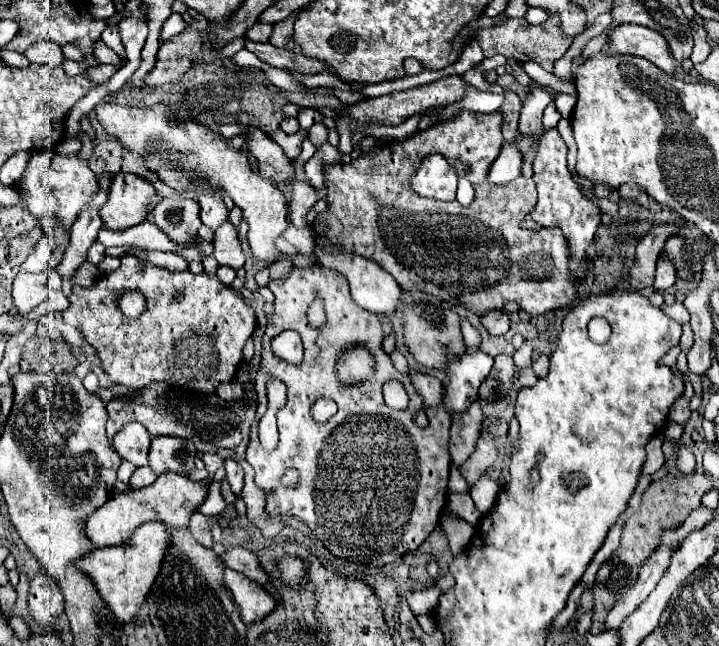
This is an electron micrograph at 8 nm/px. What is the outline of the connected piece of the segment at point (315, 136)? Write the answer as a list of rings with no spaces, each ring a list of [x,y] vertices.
[[[314,124],[312,126],[312,144],[320,148],[326,142],[328,142],[328,128],[324,124]]]

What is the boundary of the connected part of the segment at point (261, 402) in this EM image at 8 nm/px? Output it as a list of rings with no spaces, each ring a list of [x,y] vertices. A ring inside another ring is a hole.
[[[294,266],[290,276],[284,280],[272,280],[268,288],[274,292],[274,312],[268,316],[268,326],[262,338],[262,364],[264,368],[256,374],[256,392],[258,392],[258,410],[256,420],[252,424],[252,436],[246,450],[248,464],[256,470],[256,486],[266,492],[266,512],[270,516],[300,516],[304,524],[316,534],[318,540],[324,542],[324,546],[338,558],[354,560],[360,564],[370,566],[384,566],[394,562],[406,552],[414,552],[438,526],[440,514],[446,506],[448,496],[448,478],[450,478],[450,454],[448,454],[448,432],[450,432],[450,414],[442,408],[426,408],[430,424],[426,428],[418,428],[412,420],[414,412],[424,408],[422,398],[416,394],[416,390],[410,384],[408,374],[400,374],[392,362],[390,356],[382,350],[382,324],[376,314],[360,308],[348,290],[348,282],[338,274],[322,266],[308,266],[298,268]],[[322,298],[324,300],[324,312],[326,322],[320,328],[314,328],[308,322],[308,308],[310,304]],[[282,330],[296,330],[302,336],[304,342],[304,360],[300,364],[290,364],[286,360],[280,360],[274,356],[270,342],[274,336],[278,336]],[[354,346],[364,346],[372,358],[374,358],[374,374],[366,382],[358,384],[342,384],[338,378],[338,362],[344,352],[348,352]],[[278,378],[288,388],[288,400],[278,410],[278,430],[280,430],[280,442],[274,450],[264,450],[258,440],[258,422],[262,420],[268,396],[266,396],[266,380]],[[388,380],[398,380],[406,390],[410,390],[410,408],[406,410],[390,410],[384,404],[382,398],[382,386]],[[326,396],[332,398],[338,404],[338,412],[328,422],[314,422],[310,418],[310,406],[316,398]],[[288,468],[300,470],[300,480],[296,486],[284,486],[280,478]]]

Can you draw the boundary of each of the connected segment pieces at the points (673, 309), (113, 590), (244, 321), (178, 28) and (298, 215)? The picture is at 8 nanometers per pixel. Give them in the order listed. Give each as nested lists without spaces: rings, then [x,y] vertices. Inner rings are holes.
[[[675,302],[671,306],[663,304],[661,308],[666,315],[670,316],[681,324],[690,322],[690,314],[685,308],[684,304],[681,302]]]
[[[146,522],[136,528],[124,544],[92,550],[76,562],[76,568],[90,576],[94,588],[120,622],[130,622],[144,604],[152,580],[160,570],[160,560],[164,558],[164,540],[168,540],[166,526],[160,522]]]
[[[134,254],[122,256],[120,262],[122,264],[116,270],[100,276],[94,286],[74,286],[70,294],[70,306],[62,314],[64,322],[78,328],[84,340],[96,348],[108,378],[126,386],[130,392],[138,392],[152,382],[166,382],[168,386],[188,386],[206,394],[214,394],[222,382],[232,382],[238,372],[238,364],[244,362],[244,344],[258,326],[256,310],[248,306],[232,286],[222,284],[218,276],[210,276],[206,272],[192,274],[190,270],[170,272],[166,268],[144,264]],[[126,290],[142,292],[146,296],[146,304],[150,306],[150,314],[142,314],[138,324],[120,314],[116,308],[116,298]]]
[[[172,14],[172,16],[164,22],[160,38],[162,38],[164,42],[168,42],[168,40],[172,40],[176,34],[182,34],[184,30],[186,30],[186,22],[182,20],[182,16],[180,16],[180,14]]]
[[[294,180],[292,182],[292,198],[290,198],[292,226],[296,226],[296,228],[306,226],[306,212],[314,206],[314,202],[316,202],[316,190],[302,180]]]

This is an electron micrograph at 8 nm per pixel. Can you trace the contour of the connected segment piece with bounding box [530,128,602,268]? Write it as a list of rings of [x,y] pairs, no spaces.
[[[556,128],[546,130],[540,136],[538,150],[534,156],[534,182],[538,188],[538,202],[536,202],[536,208],[530,212],[530,216],[540,226],[546,226],[546,228],[558,226],[564,232],[570,244],[570,254],[574,256],[572,268],[578,268],[588,260],[586,248],[592,244],[594,234],[602,224],[602,212],[596,208],[596,204],[592,204],[582,196],[580,188],[572,180],[572,174],[566,166],[566,154],[568,154],[568,146],[564,144]]]

